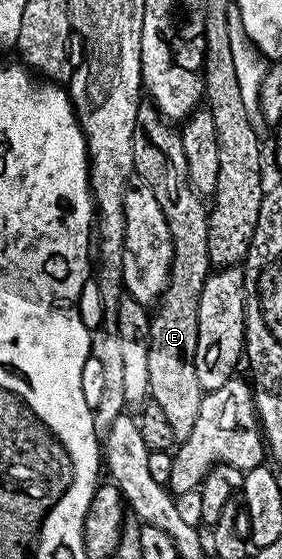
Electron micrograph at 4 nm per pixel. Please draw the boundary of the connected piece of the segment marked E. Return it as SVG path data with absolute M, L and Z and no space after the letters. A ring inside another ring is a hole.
M151 104L141 105L134 124L134 164L135 173L154 191L158 204L162 208L162 216L166 216L166 224L172 237L172 263L170 276L164 289L164 295L155 303L151 311L150 324L150 398L162 408L170 428L174 428L177 443L182 443L194 432L194 424L198 420L198 408L202 408L202 400L206 391L198 384L198 368L194 368L194 352L198 352L198 304L202 296L202 288L210 273L209 245L207 228L209 207L205 199L196 193L190 184L190 172L186 168L186 152L182 150L180 130Z

